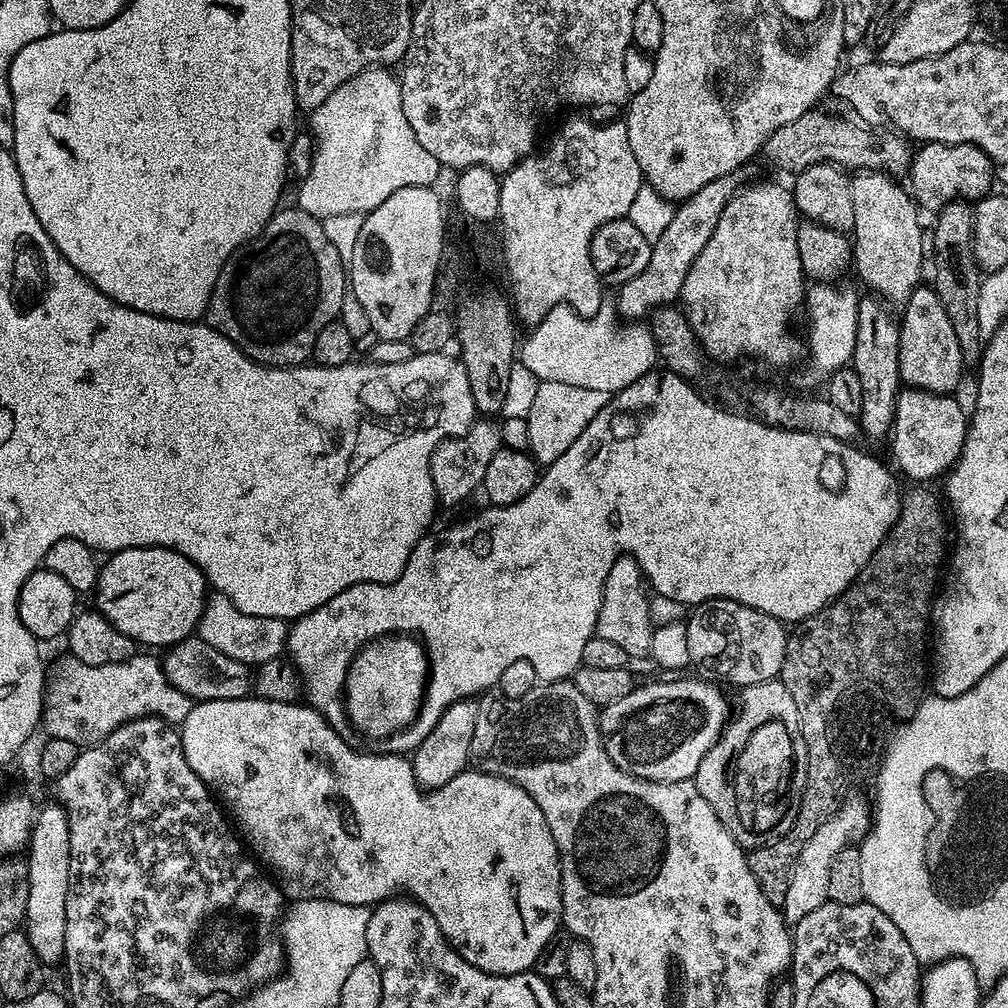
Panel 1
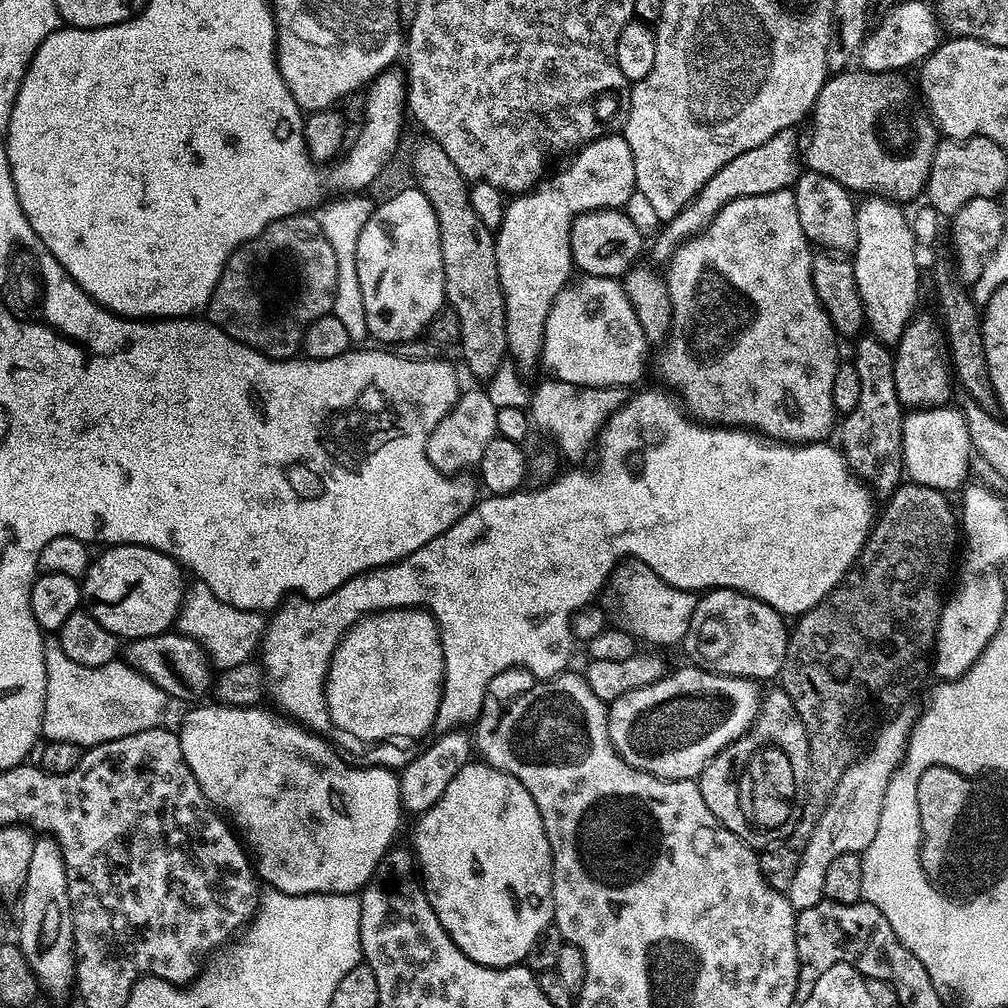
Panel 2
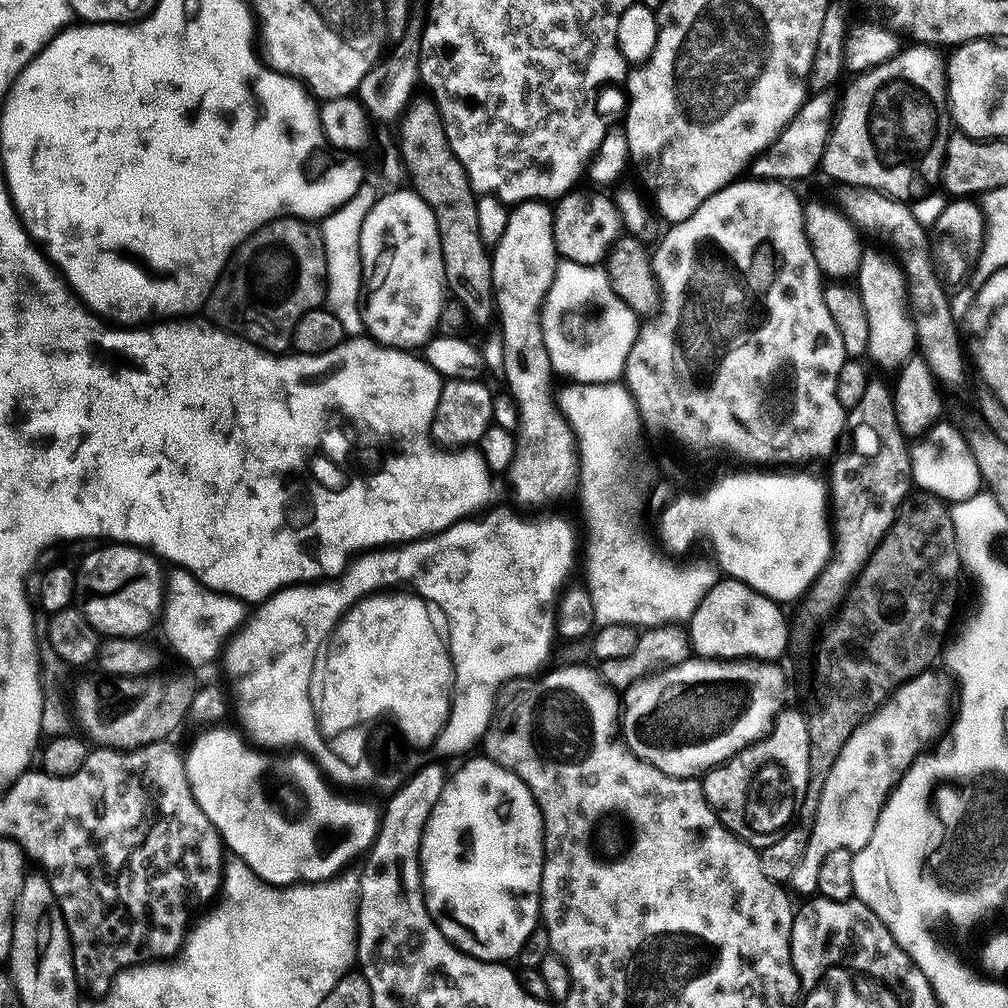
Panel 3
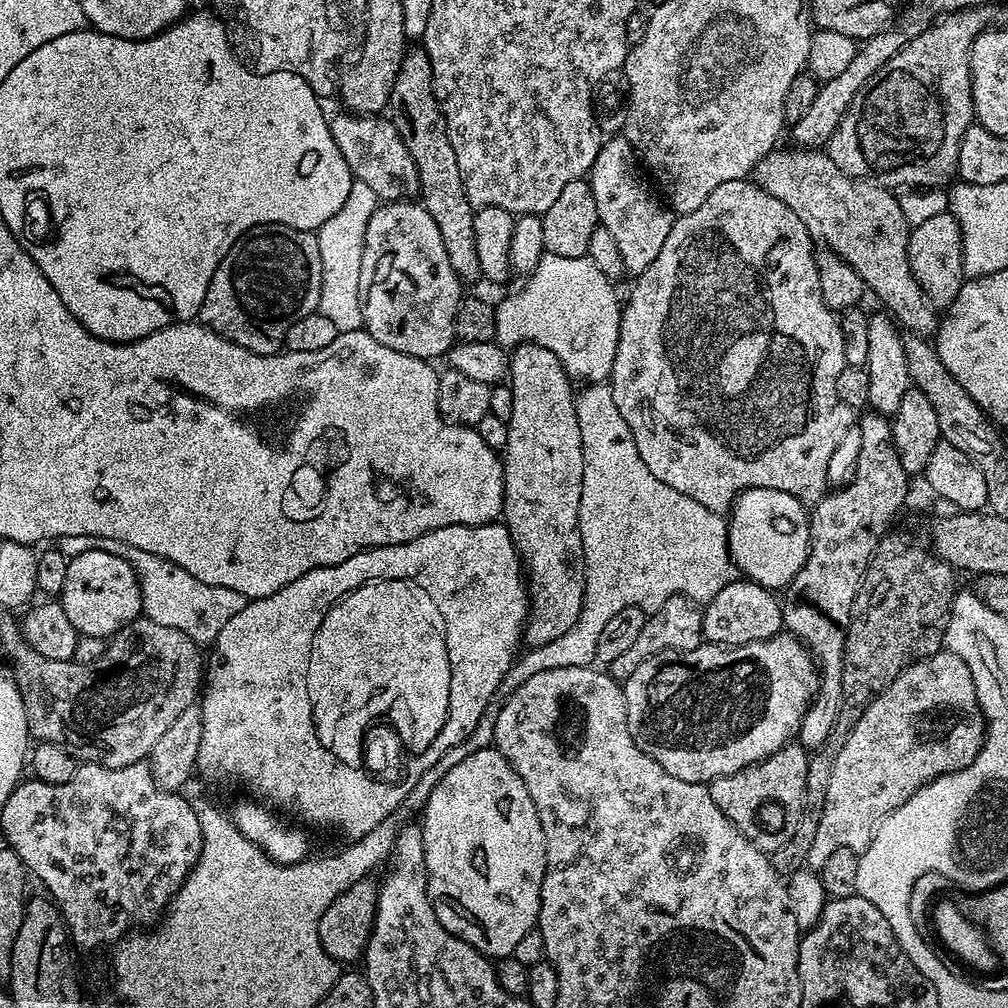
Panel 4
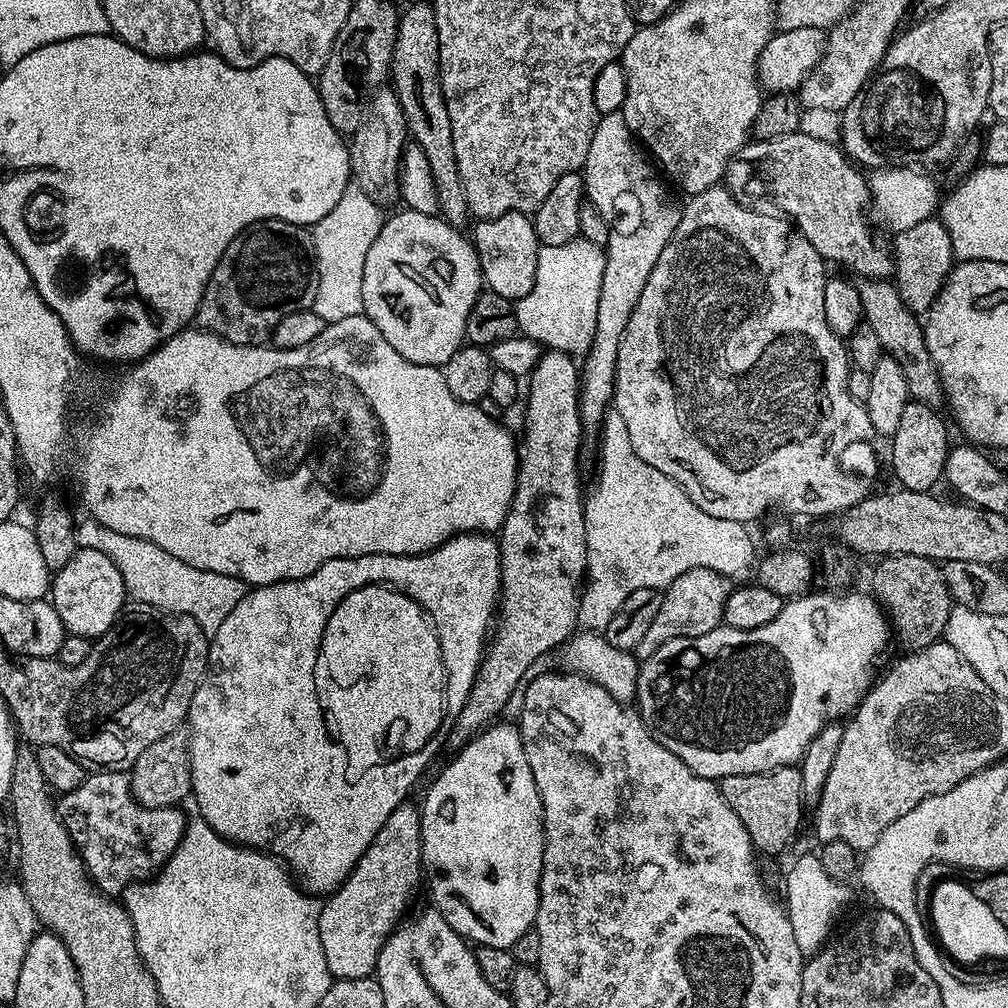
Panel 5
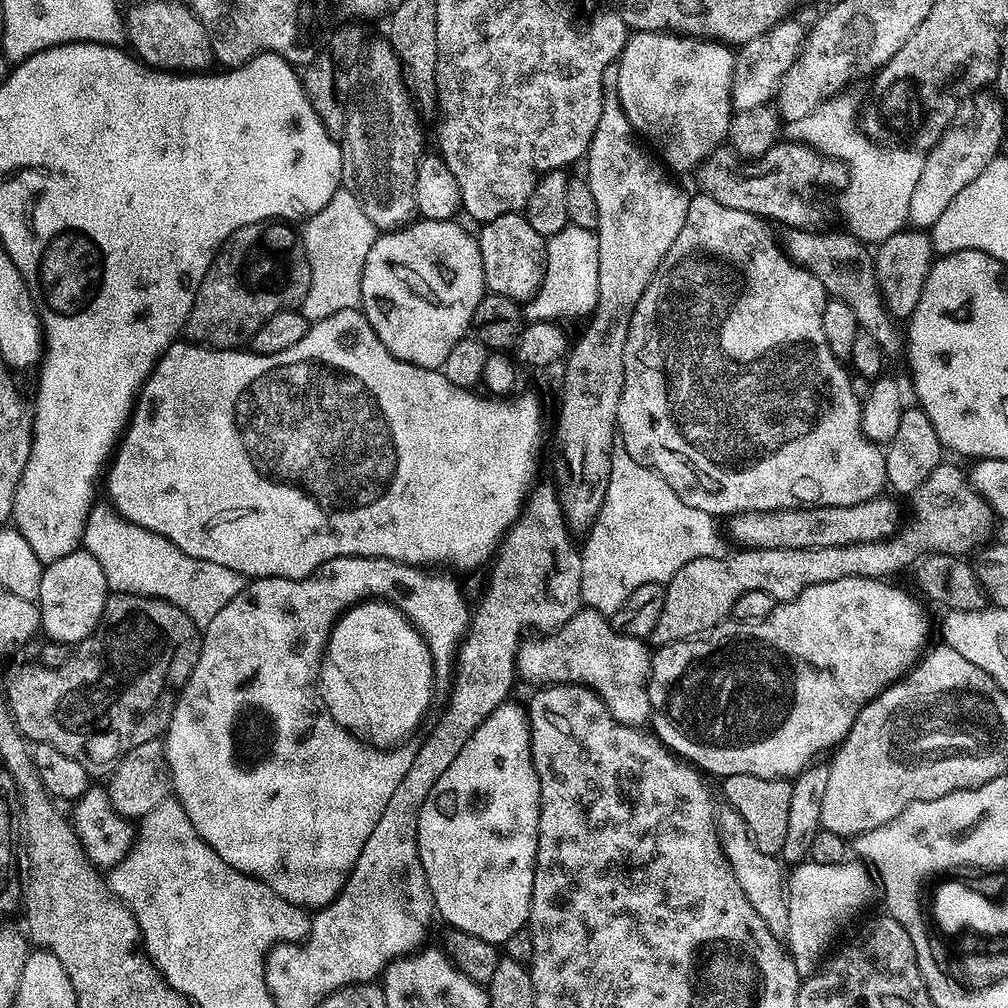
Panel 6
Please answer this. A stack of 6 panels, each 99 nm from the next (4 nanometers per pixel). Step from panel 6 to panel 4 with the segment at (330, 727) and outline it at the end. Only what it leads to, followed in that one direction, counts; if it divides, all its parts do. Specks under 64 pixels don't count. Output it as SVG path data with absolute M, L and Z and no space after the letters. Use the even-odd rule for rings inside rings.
M493 522L491 524L478 524L475 526L470 524L451 524L445 528L439 528L433 532L422 534L405 544L363 548L358 554L346 558L346 562L338 562L334 566L315 568L306 574L302 574L302 578L294 578L294 582L282 586L282 590L278 590L274 594L249 599L245 603L244 608L238 610L238 614L234 614L234 618L230 618L230 622L226 622L226 626L222 626L222 634L218 634L216 643L211 649L211 652L213 651L212 660L210 656L206 664L206 683L202 688L202 699L199 701L200 713L202 714L202 746L198 746L198 758L196 759L199 775L204 775L208 780L241 780L242 783L248 784L250 791L257 792L261 796L261 798L259 797L261 801L271 802L273 805L292 804L293 810L305 820L305 822L303 821L305 825L313 824L316 828L333 828L336 832L348 832L347 839L349 841L361 840L366 834L370 834L370 830L374 830L374 826L378 826L378 822L382 822L394 811L398 804L406 798L407 791L413 789L418 778L421 778L422 774L429 770L430 766L433 766L434 762L441 758L446 750L458 744L460 740L463 740L464 737L475 730L475 724L482 718L484 712L468 712L468 724L444 724L442 730L438 730L438 738L434 738L434 742L430 742L430 746L426 746L426 750L413 755L411 762L406 766L406 778L402 778L402 782L398 786L390 786L384 780L376 780L374 777L367 777L351 771L348 765L342 764L340 757L327 751L326 746L322 746L322 742L316 733L316 723L312 720L312 707L310 706L310 694L308 693L308 667L310 666L312 643L318 634L318 626L322 626L322 618L326 618L328 611L343 596L349 596L356 588L376 580L409 581L419 591L430 594L430 598L434 598L434 606L438 606L438 614L442 614L444 633L446 634L446 654L450 658L450 662L455 660L515 661L517 659L518 651L516 652L516 647L522 644L522 633L525 631L530 611L530 592L526 587L526 576L522 571L520 553L516 551L514 542L503 523Z

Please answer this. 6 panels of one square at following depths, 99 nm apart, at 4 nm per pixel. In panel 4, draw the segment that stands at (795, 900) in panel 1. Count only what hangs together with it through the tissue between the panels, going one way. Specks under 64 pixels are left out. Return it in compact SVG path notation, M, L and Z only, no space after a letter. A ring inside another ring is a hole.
M941 650L922 662L911 664L901 676L894 678L894 682L890 682L887 690L864 711L862 718L854 726L852 733L846 738L846 742L834 762L834 770L830 770L830 782L826 786L826 802L822 810L822 818L818 822L818 834L814 834L814 846L810 846L807 867L812 870L818 870L826 862L826 858L830 858L830 854L834 854L834 850L848 848L851 852L857 854L865 852L870 846L870 842L874 838L880 823L895 808L902 806L917 790L926 787L937 776L948 776L959 768L970 766L974 762L976 755L980 753L981 748L984 747L985 739L986 721L984 713L980 710L980 703L976 700L976 687L974 686L974 678L970 674L970 666L966 666L966 662L962 658L958 658L958 654L947 650Z

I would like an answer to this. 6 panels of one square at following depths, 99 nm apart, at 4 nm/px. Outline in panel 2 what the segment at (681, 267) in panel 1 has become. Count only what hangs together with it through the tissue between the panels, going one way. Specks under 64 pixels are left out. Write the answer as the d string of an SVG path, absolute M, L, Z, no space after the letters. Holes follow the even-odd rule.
M791 131L779 132L774 134L774 138L762 142L762 146L754 146L754 150L738 154L738 158L730 158L730 162L726 162L726 166L722 166L722 170L718 170L718 174L714 174L714 178L710 178L710 182L706 182L702 190L698 190L695 198L655 233L656 241L653 244L651 241L650 244L650 252L652 248L652 256L657 260L655 263L660 266L667 265L684 241L698 235L715 218L718 210L722 210L722 206L739 196L757 196L783 188L791 189L802 171L798 144L796 148L796 140L792 135Z

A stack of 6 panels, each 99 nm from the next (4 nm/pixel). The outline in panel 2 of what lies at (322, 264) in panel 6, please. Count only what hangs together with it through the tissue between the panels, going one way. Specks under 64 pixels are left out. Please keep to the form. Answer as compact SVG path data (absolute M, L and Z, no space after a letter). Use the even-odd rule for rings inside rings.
M350 194L344 199L346 200L334 200L326 205L321 212L318 212L318 219L322 226L322 234L326 234L326 239L334 250L334 259L338 262L338 282L331 315L336 316L338 322L342 322L342 326L346 326L346 334L350 334L353 345L360 346L369 339L369 335L366 326L366 302L362 302L362 285L358 282L358 238L362 238L362 230L366 227L366 222L370 222L374 200L371 200L368 194Z

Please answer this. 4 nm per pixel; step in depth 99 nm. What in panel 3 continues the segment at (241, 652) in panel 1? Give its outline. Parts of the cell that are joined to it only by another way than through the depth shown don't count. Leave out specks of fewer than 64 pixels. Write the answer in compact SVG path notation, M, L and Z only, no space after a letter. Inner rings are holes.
M173 567L163 581L164 636L188 664L208 664L221 655L226 641L246 619L246 605L236 596L208 588L185 568Z

